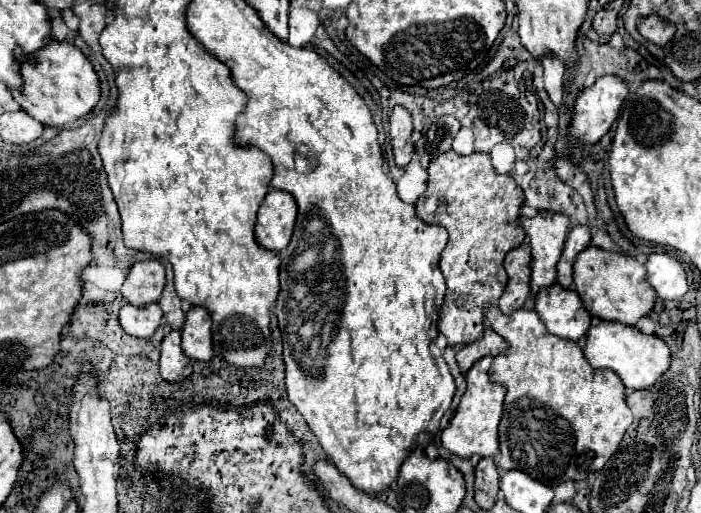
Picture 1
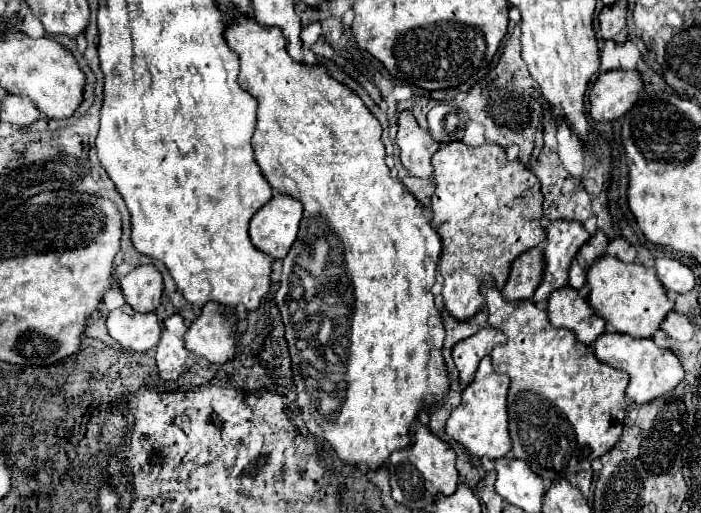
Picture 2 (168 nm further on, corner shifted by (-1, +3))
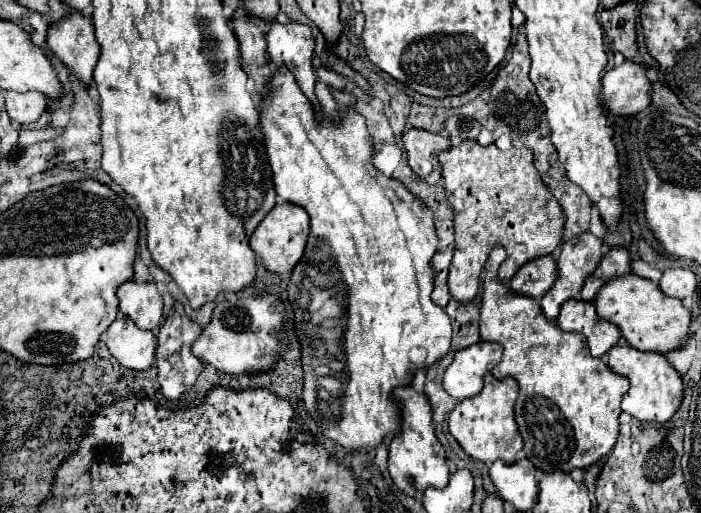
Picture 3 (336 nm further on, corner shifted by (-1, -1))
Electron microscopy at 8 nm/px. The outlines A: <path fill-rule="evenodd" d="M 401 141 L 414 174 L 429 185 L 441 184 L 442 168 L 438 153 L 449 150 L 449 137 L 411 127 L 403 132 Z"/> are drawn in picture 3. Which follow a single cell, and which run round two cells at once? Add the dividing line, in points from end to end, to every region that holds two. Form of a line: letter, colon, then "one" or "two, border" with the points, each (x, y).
A: one

